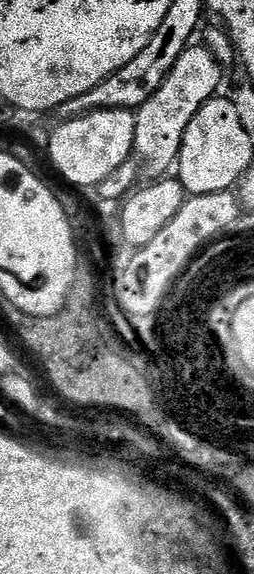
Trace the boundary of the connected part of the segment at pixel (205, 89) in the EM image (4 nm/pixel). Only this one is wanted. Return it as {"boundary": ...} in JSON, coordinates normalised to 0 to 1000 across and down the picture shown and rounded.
{"boundary":[[[752,75],[693,103],[677,124],[630,145],[630,159],[583,172],[528,197],[535,228],[528,230],[524,272],[551,277],[551,301],[575,312],[634,312],[697,289],[701,265],[724,242],[740,214],[862,160],[874,148],[882,117],[850,105],[839,89],[799,75]]]}

